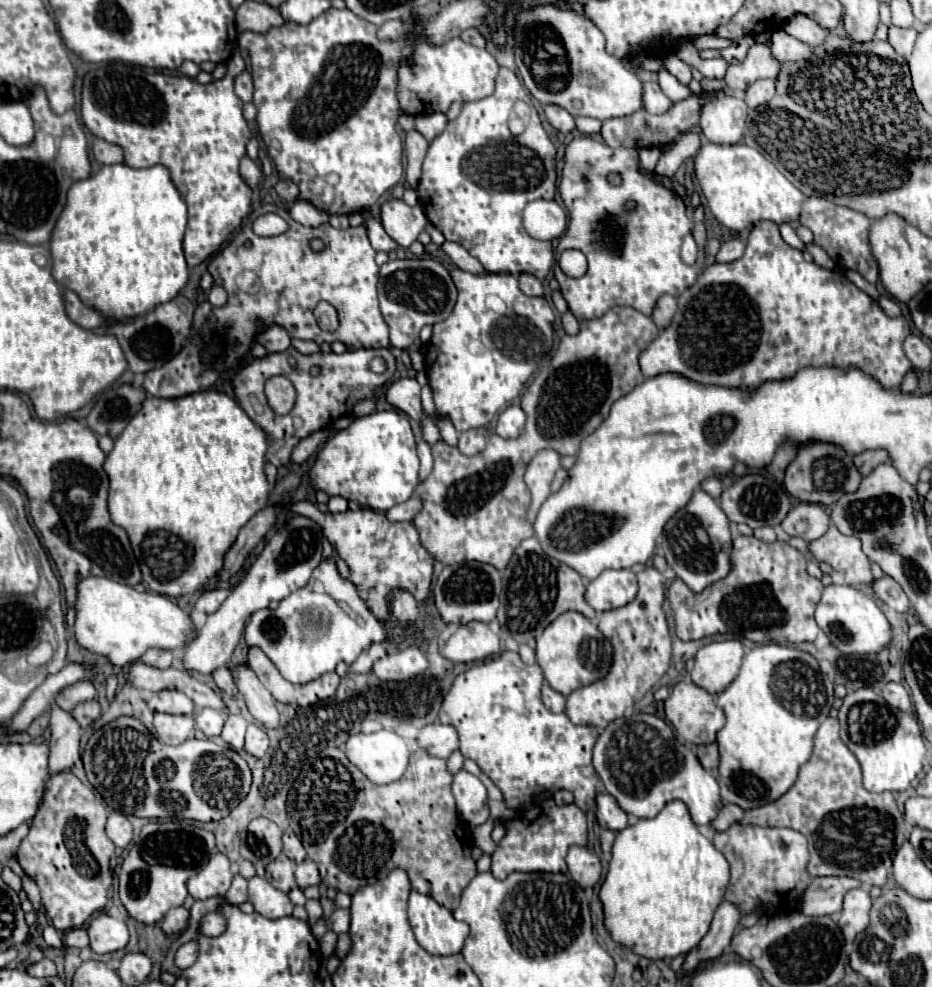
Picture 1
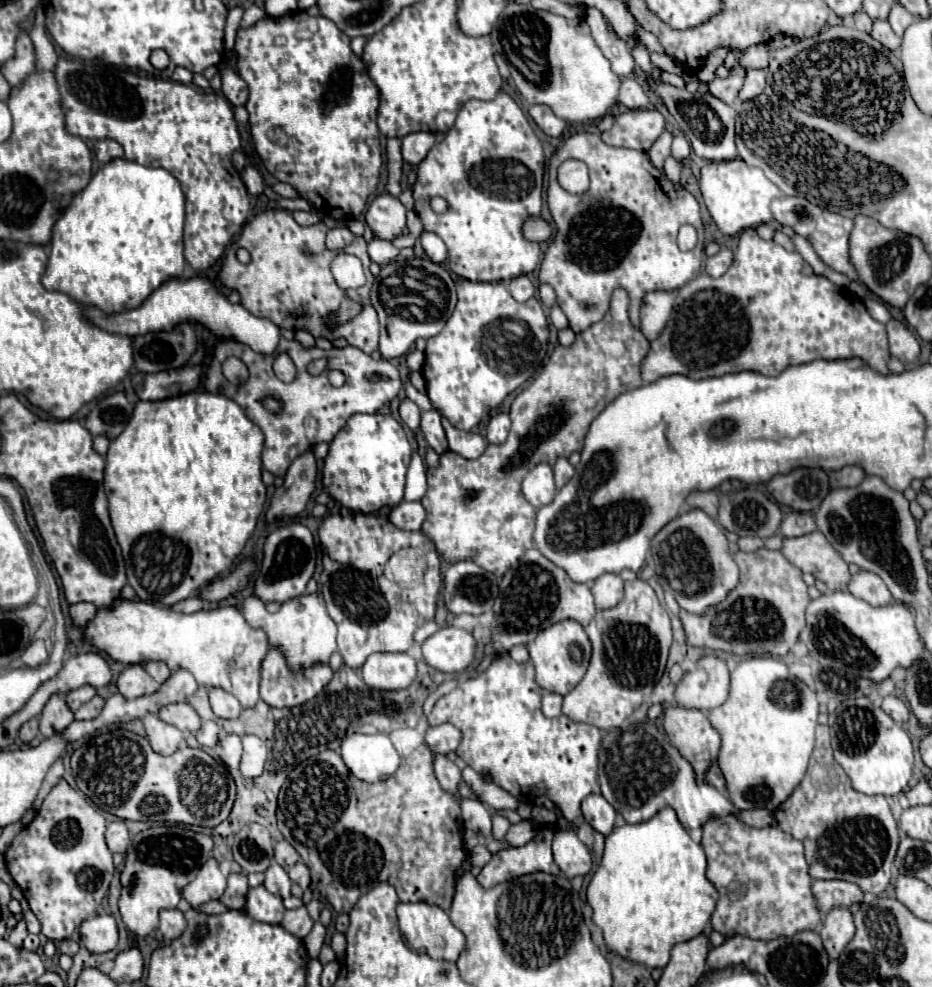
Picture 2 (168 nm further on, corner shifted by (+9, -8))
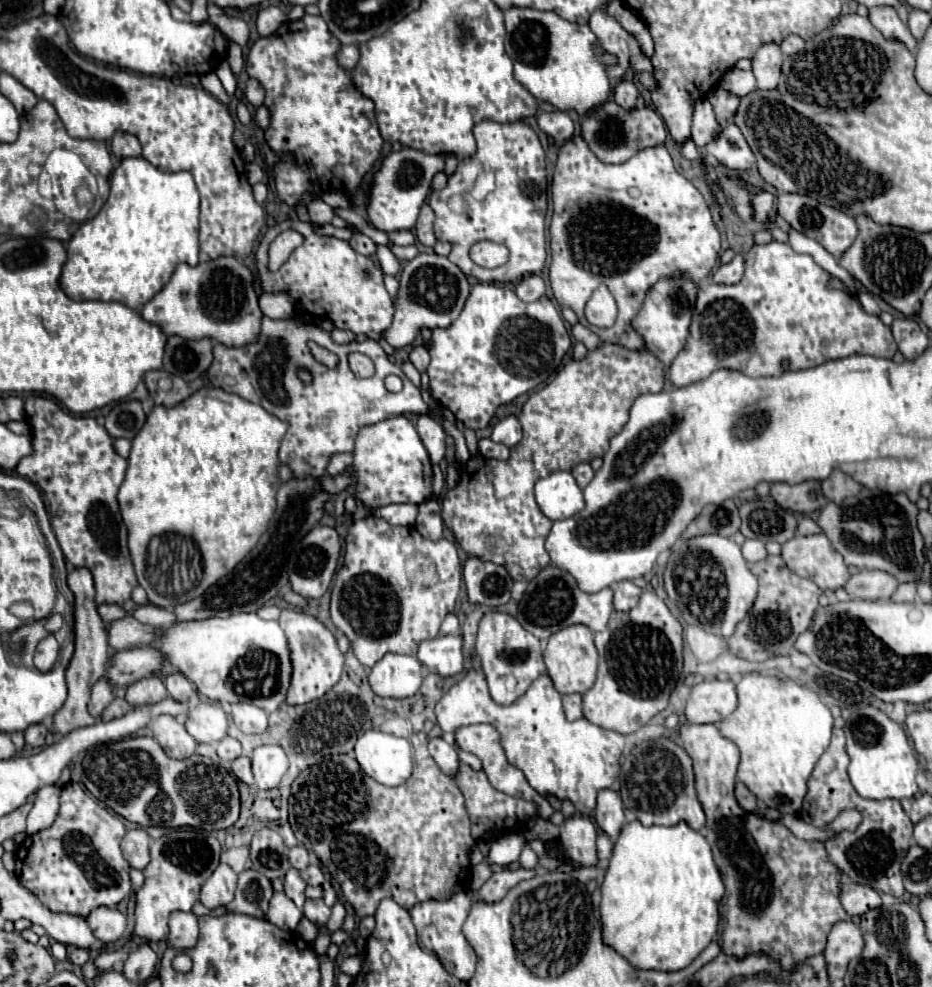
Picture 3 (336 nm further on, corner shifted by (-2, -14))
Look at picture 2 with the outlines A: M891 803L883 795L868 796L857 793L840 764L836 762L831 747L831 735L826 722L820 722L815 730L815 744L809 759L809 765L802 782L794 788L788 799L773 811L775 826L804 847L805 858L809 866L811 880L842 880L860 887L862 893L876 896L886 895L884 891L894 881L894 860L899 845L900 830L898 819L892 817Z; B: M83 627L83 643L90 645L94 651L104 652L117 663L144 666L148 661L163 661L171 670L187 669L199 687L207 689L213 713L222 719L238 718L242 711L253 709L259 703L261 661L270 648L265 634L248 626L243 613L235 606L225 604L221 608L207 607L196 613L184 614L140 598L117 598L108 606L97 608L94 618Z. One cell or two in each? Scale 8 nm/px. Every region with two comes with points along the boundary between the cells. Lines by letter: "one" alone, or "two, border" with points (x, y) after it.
A: one
B: two, border (207, 689), (211, 686), (223, 688), (240, 703), (244, 710)

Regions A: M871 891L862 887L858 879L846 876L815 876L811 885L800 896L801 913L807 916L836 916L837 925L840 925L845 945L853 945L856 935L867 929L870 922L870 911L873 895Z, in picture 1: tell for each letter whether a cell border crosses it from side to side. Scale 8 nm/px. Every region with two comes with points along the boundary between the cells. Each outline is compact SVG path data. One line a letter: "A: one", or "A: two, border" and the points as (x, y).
A: two, border (861, 887), (858, 886), (851, 889), (843, 897), (841, 907), (836, 915)

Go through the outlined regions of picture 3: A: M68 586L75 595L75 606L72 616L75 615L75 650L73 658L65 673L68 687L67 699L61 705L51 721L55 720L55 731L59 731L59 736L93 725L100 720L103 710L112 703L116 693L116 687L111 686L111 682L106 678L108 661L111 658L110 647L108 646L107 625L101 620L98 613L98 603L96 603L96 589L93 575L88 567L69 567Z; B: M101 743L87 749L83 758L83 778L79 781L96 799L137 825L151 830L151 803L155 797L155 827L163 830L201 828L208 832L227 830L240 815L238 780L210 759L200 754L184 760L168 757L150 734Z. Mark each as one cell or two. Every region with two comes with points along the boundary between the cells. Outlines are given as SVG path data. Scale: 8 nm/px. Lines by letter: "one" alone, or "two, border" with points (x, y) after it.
A: two, border (104, 677), (100, 678), (90, 689), (87, 703), (88, 712), (97, 720)
B: one

